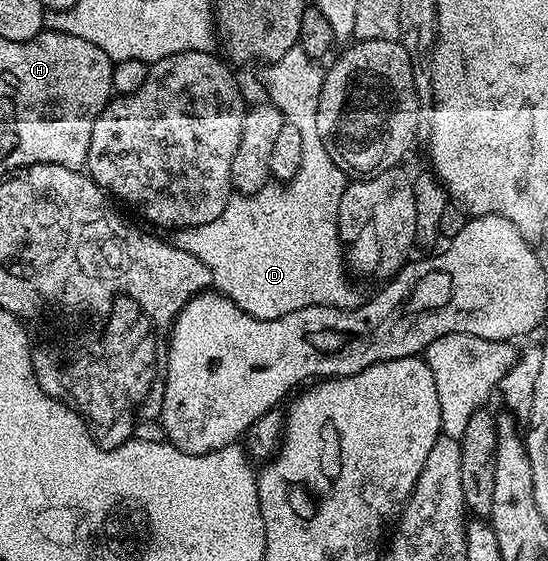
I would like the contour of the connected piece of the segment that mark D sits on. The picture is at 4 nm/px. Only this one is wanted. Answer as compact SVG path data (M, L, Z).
M296 47L285 51L285 55L281 55L281 59L264 64L260 68L263 70L259 73L259 81L267 88L266 100L273 107L277 107L277 111L281 111L286 124L297 127L297 131L301 131L303 158L301 159L301 167L297 171L297 175L293 175L293 179L286 183L268 183L261 191L250 195L232 196L231 200L227 202L225 211L221 211L221 215L217 215L217 219L213 219L213 223L201 223L201 227L180 229L173 237L174 245L189 251L189 255L197 255L197 259L201 259L201 263L205 263L205 267L209 267L211 284L218 292L231 300L237 307L241 307L241 311L245 311L257 319L265 319L266 321L277 319L281 315L289 315L293 311L301 311L301 307L309 307L310 305L328 305L338 309L354 309L361 301L358 287L350 281L352 278L349 276L349 269L345 264L345 250L343 241L339 237L339 224L337 223L337 211L341 207L341 195L345 195L349 184L349 177L348 174L343 172L341 167L337 167L337 163L333 163L333 158L329 156L329 151L325 151L325 143L321 143L321 134L317 131L317 103L321 99L321 83L323 82L324 75L324 70L321 68L321 65L319 69L319 65L320 62L316 58L305 55L303 49Z

